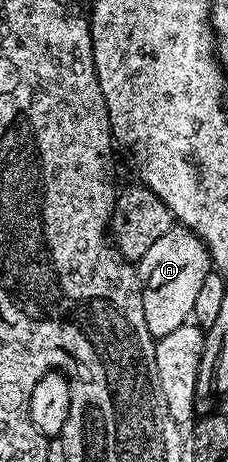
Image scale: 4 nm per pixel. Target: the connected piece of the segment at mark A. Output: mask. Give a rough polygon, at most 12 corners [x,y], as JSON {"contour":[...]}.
{"contour":[[173,225],[136,263],[155,340],[191,321],[206,245]]}

